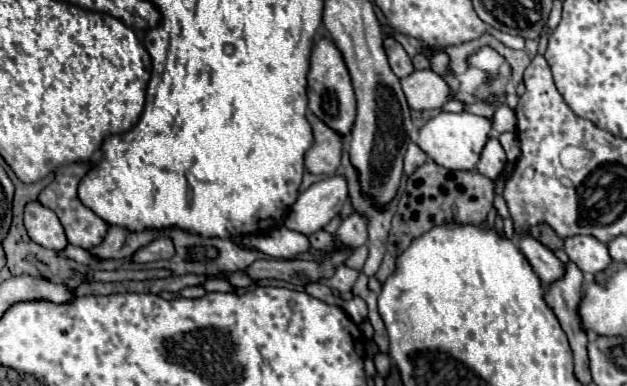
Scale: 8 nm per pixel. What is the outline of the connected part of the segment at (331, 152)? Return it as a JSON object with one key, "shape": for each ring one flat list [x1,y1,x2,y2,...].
{"shape":[[311,111,307,113,307,119,313,127,315,143,305,155,305,167,311,173,335,175,341,165,345,137,337,135,337,131,333,131,331,127,325,127,325,123,321,123,321,119,317,119]]}

